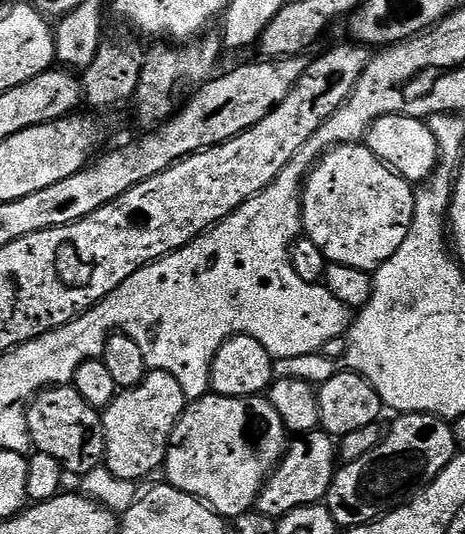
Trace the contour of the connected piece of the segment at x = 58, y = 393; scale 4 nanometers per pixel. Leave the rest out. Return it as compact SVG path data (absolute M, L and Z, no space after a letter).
M74 386L46 388L28 406L28 429L32 447L58 458L65 473L82 478L104 464L104 421L101 413Z

